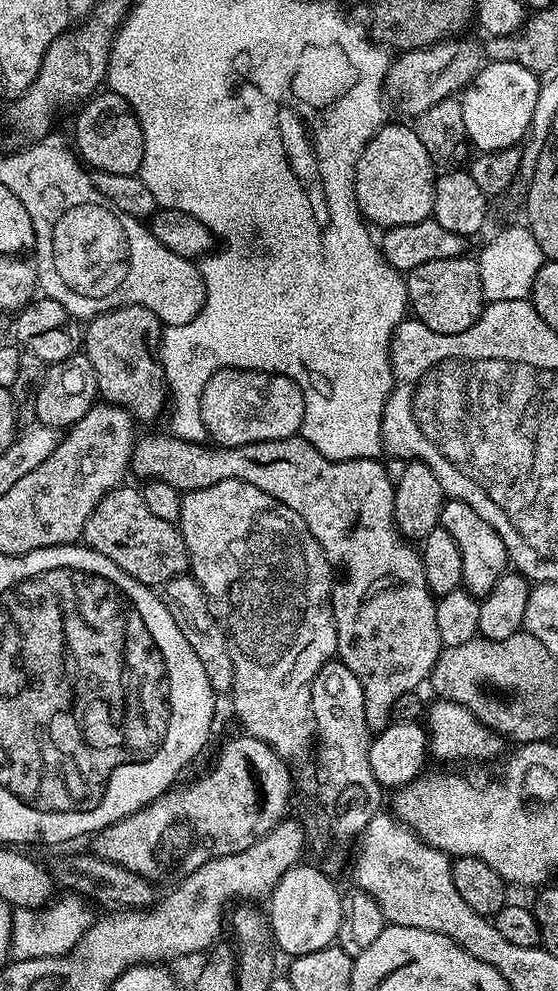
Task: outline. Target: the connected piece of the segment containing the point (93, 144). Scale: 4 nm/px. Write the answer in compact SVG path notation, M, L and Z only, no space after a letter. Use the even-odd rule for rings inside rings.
M104 90L93 95L81 108L84 109L76 116L76 144L74 143L79 159L96 172L137 175L144 157L144 139L142 126L126 98L111 90Z

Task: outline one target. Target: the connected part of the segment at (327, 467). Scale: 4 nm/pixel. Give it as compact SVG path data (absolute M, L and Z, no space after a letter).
M171 434L165 436L144 436L141 435L136 441L135 447L132 449L132 461L130 468L133 473L144 476L145 481L161 480L169 483L181 494L186 492L197 492L206 486L214 486L223 480L241 480L242 482L250 482L250 486L258 486L258 490L262 490L266 494L270 494L270 498L274 498L278 502L282 502L286 506L290 506L290 510L294 510L294 514L298 514L298 518L302 518L302 522L306 522L306 526L310 526L310 534L314 534L314 538L318 538L318 542L322 546L322 550L326 554L326 558L332 563L333 569L338 573L332 586L332 617L334 618L334 626L336 627L336 656L350 670L350 674L354 674L354 678L358 678L358 682L362 682L362 694L364 695L364 705L366 706L366 726L375 734L381 732L385 726L392 720L392 707L394 702L398 702L398 698L402 698L402 694L407 692L415 692L421 686L420 683L427 681L432 673L432 667L436 665L442 651L440 635L438 634L438 614L436 613L437 597L433 596L432 591L428 589L426 582L426 574L422 566L422 558L419 551L404 536L401 535L395 522L395 490L396 485L393 477L388 477L388 472L379 463L379 459L371 460L331 460L323 456L319 450L312 444L311 439L305 438L303 435L297 434L290 438L282 438L281 440L271 440L270 442L250 442L246 446L234 446L233 448L221 448L219 446L209 446L204 442L194 440L180 440Z

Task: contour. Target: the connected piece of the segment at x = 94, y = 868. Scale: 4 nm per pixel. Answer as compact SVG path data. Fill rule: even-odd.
M91 851L76 852L73 856L60 856L50 864L53 881L60 884L69 893L87 898L93 905L105 904L108 910L123 910L125 908L150 908L158 899L158 891L149 877L139 876L126 866L115 864L93 854Z

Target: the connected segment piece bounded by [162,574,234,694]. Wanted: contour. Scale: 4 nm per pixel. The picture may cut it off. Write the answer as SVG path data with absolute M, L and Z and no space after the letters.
M185 574L175 576L163 585L162 596L165 601L174 609L178 617L182 634L186 642L190 642L190 650L198 654L198 662L206 670L206 678L210 678L210 686L217 694L228 694L232 691L234 682L234 666L230 658L230 646L228 645L228 635L224 633L224 627L216 621L215 614L208 604L208 596L202 590L202 586L197 582L195 576Z

